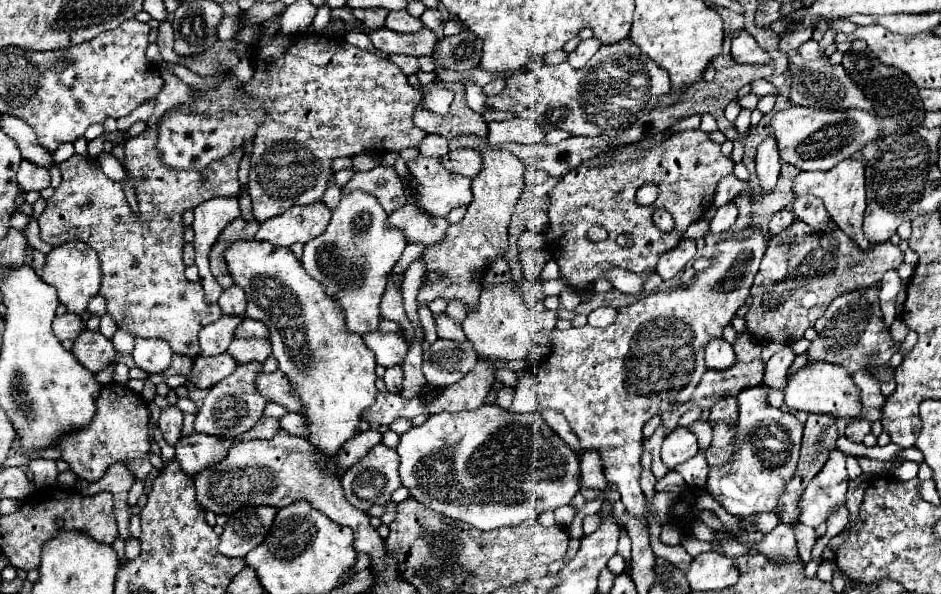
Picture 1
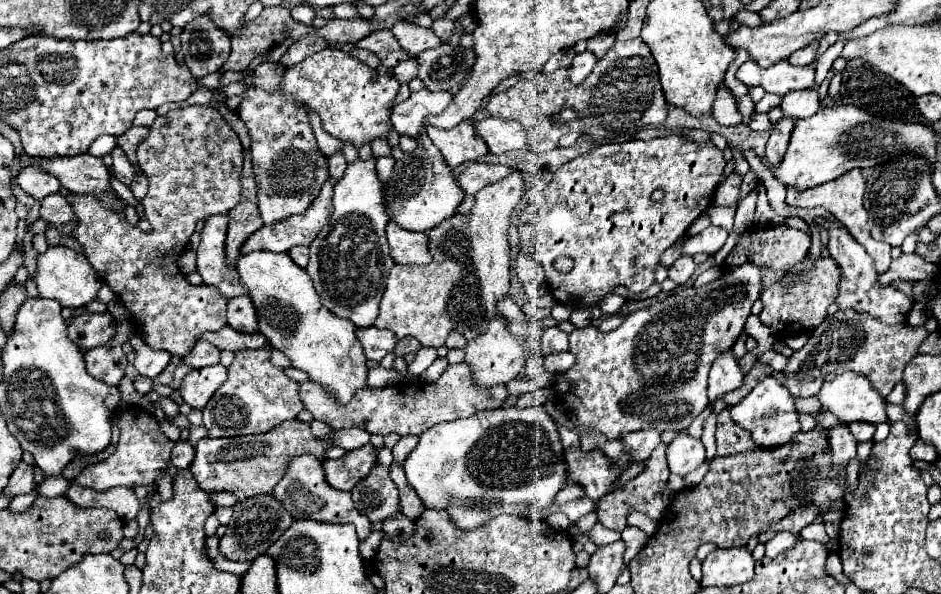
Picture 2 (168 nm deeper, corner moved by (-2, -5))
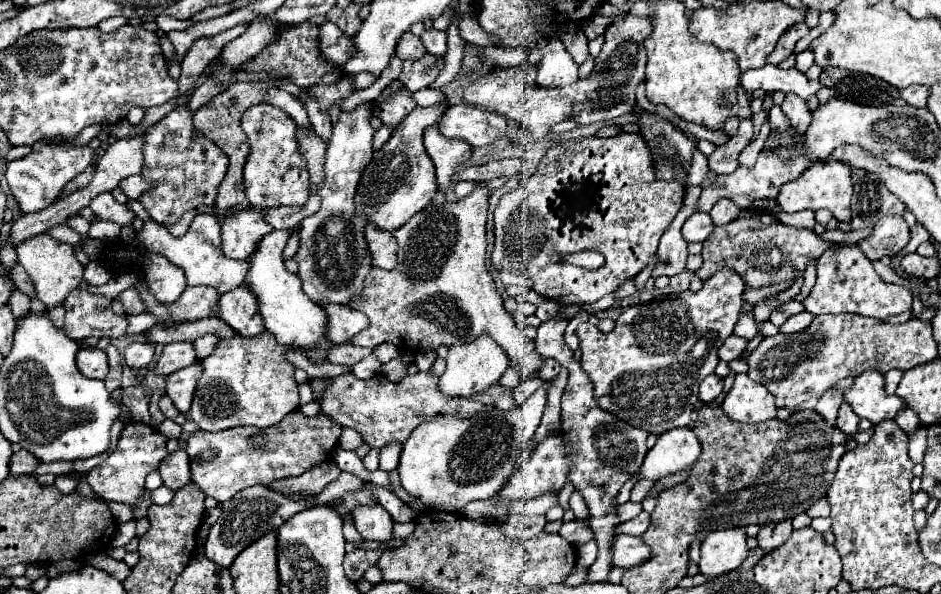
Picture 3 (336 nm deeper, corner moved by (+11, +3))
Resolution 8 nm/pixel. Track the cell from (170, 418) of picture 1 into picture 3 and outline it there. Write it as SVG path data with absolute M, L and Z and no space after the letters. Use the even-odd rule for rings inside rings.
M178 449L174 453L168 453L166 459L160 463L160 475L164 479L164 485L170 489L180 489L190 481L190 461L184 449Z

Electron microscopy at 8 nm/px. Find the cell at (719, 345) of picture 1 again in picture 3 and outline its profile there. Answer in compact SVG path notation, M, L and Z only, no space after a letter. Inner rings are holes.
M714 373L714 375L708 375L702 381L702 387L700 387L698 397L700 397L702 403L710 403L712 399L716 399L722 393L722 389L724 389L724 379Z

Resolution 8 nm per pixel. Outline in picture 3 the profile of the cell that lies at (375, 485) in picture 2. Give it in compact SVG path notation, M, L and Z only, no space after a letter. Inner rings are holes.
M374 503L374 507L358 507L358 511L354 511L354 523L364 539L372 541L392 539L394 521L380 503Z

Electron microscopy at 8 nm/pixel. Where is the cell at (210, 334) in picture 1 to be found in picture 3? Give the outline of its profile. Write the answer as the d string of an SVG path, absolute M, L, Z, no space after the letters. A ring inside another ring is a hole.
M190 341L170 343L170 345L164 345L164 351L156 363L156 373L170 375L182 367L192 365L194 361L196 361L194 343L190 343Z

